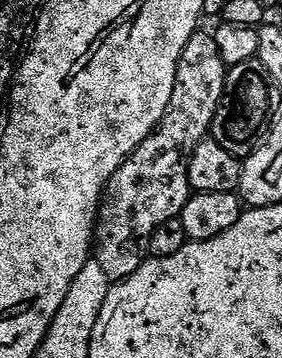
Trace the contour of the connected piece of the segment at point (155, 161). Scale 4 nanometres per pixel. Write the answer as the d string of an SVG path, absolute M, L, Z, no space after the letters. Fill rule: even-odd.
M198 31L191 35L187 47L183 47L183 55L175 71L175 87L171 91L171 103L163 115L163 119L154 129L153 134L141 144L117 168L115 175L105 185L105 193L101 197L101 208L97 215L95 230L95 259L99 267L116 283L133 274L141 265L147 253L149 237L159 227L159 223L167 223L167 219L180 217L183 207L189 202L189 160L200 141L210 136L213 120L217 114L219 103L223 99L223 87L227 66L223 55L219 55L216 36L212 32Z

